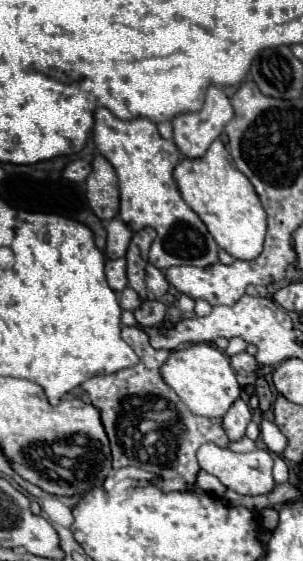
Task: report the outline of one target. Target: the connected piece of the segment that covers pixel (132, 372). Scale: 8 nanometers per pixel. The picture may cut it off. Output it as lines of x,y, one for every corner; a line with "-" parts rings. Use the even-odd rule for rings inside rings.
123,326
121,338
139,356
139,364
119,370
111,376
93,376
83,382
83,388
89,394
91,402
101,410
101,420
111,440
113,468
119,470
123,466
137,466
155,472
163,478
157,482
163,492
193,490
199,470
195,458
197,448
205,442
227,448
229,438
225,438
225,430
213,424
209,418
193,416
189,408
177,398
177,394
161,380
159,368
167,360
169,350
151,348
147,334
135,326
-
143,422
153,422
155,432
141,434
139,428

